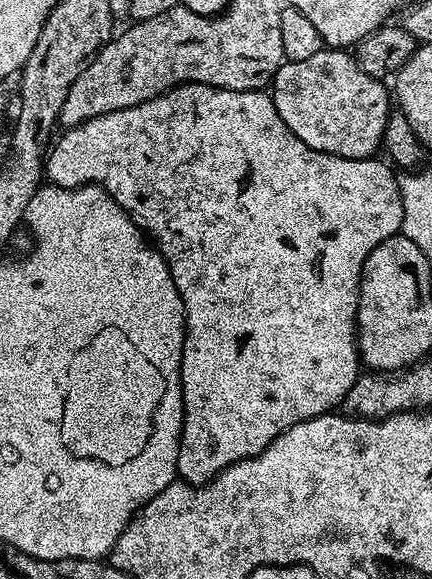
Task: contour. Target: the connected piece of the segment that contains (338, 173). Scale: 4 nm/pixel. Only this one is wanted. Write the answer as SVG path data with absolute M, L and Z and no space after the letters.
M197 82L175 86L157 98L122 108L118 112L94 116L82 124L67 127L63 133L60 139L56 138L51 143L43 159L43 173L47 181L67 190L76 190L80 186L101 186L164 257L184 305L184 347L180 365L184 427L180 433L176 465L177 475L183 481L192 486L202 486L230 464L240 462L243 458L253 458L265 450L273 440L282 436L282 432L286 432L286 428L294 428L294 424L335 411L343 403L346 392L350 392L354 380L362 373L360 347L356 345L356 313L366 256L370 256L370 252L374 252L382 240L401 233L404 213L400 179L387 161L379 162L376 156L343 158L318 152L302 144L302 140L298 140L298 136L286 128L282 116L278 116L278 108L274 108L271 93L264 90L227 90Z

